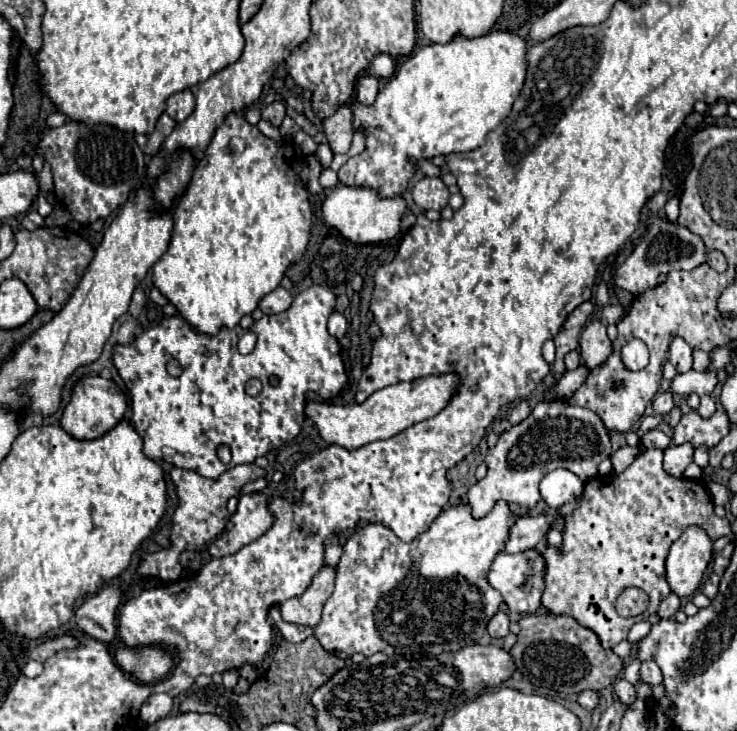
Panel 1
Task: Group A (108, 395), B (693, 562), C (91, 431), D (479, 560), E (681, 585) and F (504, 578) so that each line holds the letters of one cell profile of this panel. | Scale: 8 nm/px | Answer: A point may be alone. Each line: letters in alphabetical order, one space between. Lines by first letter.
A C
B E
D
F

